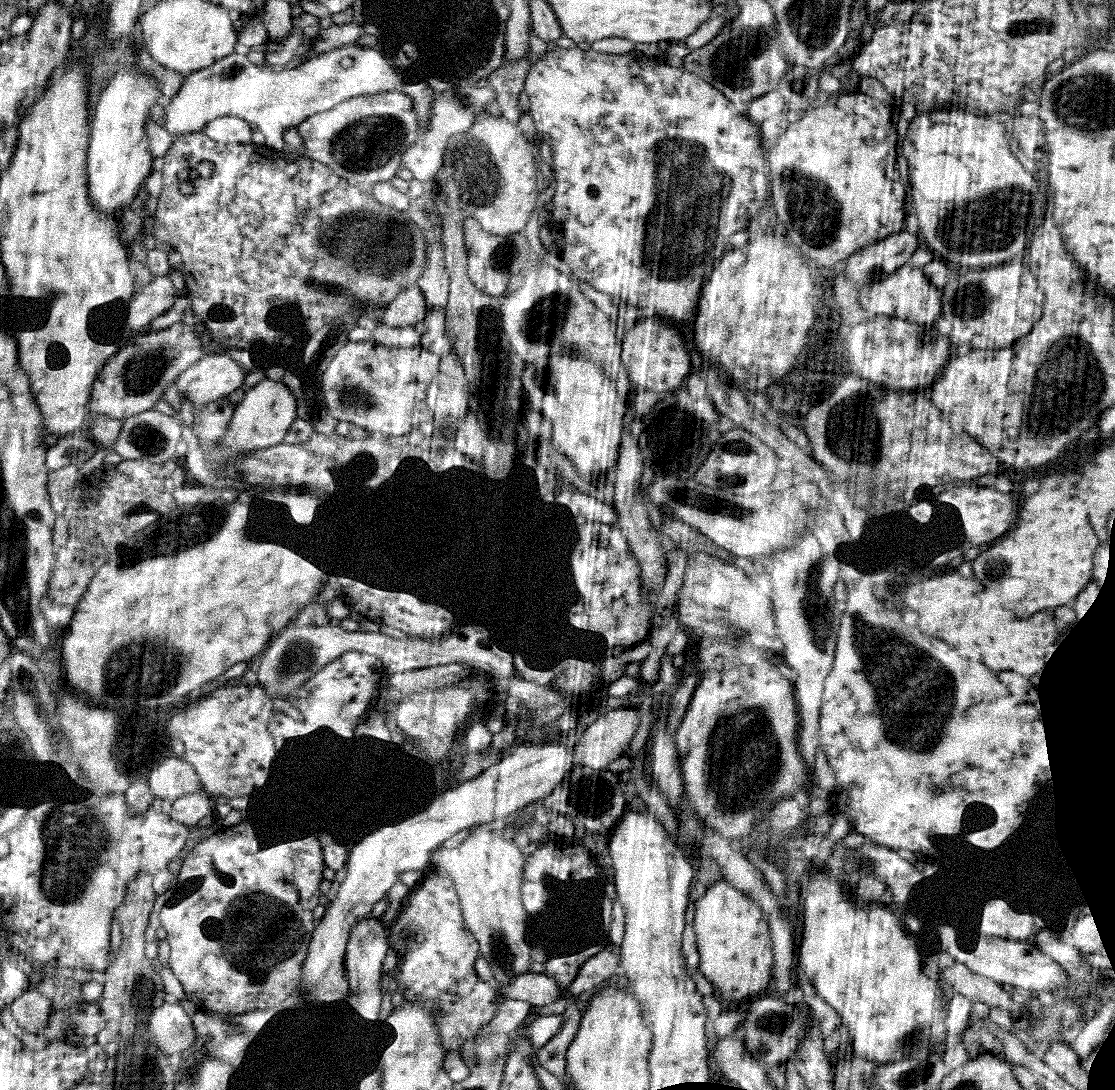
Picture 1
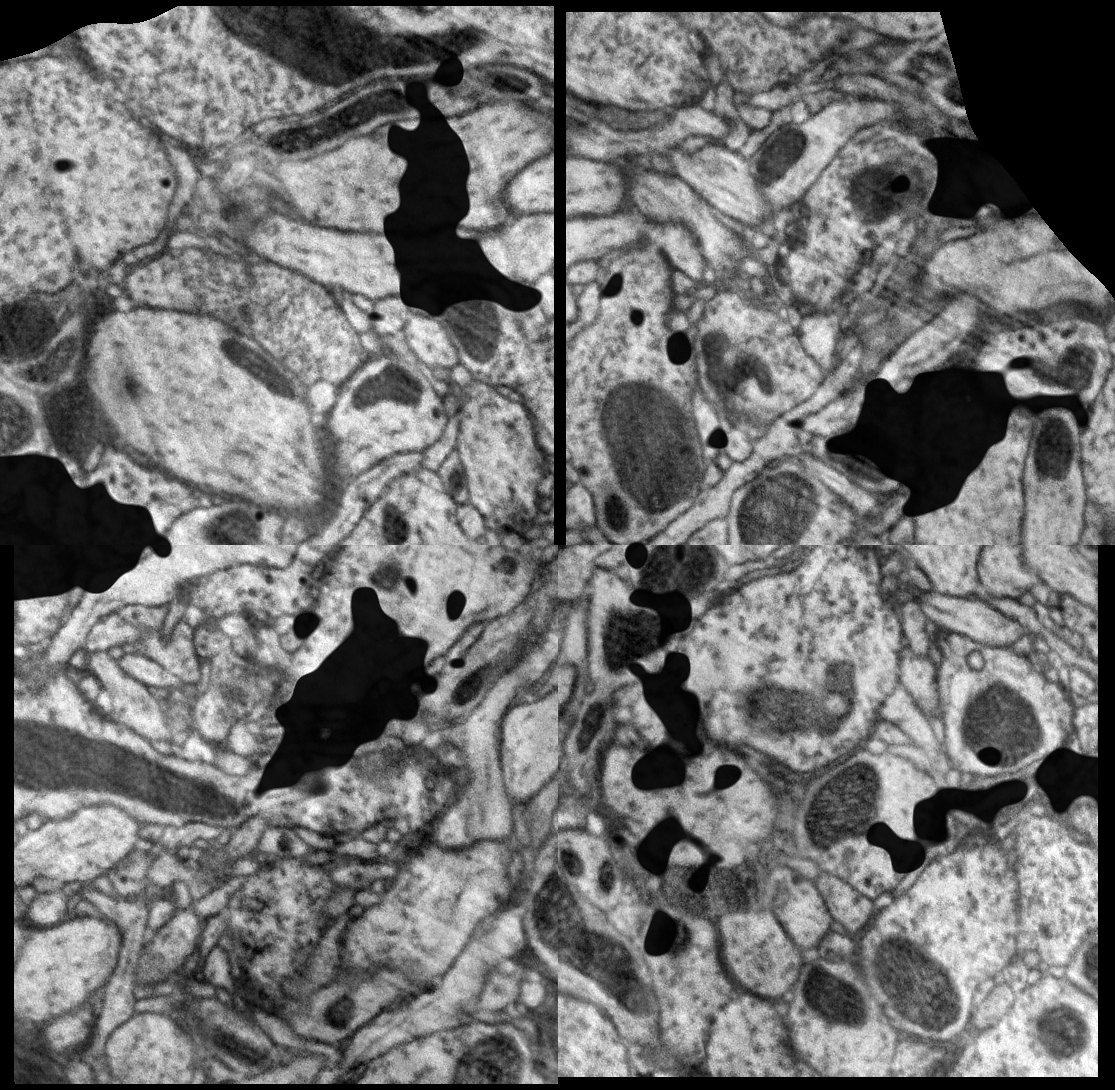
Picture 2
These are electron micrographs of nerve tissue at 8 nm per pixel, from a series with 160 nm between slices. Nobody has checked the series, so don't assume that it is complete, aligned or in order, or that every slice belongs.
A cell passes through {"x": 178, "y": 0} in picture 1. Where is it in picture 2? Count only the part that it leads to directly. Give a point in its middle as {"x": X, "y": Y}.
{"x": 722, "y": 179}

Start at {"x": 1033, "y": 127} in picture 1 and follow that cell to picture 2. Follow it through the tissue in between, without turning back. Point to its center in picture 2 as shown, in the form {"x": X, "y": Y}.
{"x": 1001, "y": 998}

